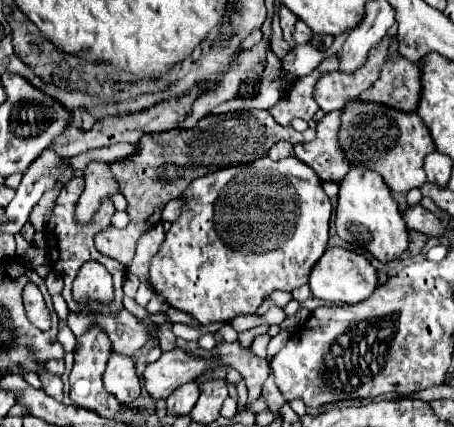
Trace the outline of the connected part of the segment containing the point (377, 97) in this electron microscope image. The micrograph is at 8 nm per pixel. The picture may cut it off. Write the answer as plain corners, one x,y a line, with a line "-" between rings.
392,44
380,78
360,98
382,102
402,112
416,110
420,100
420,64
402,58
398,46

